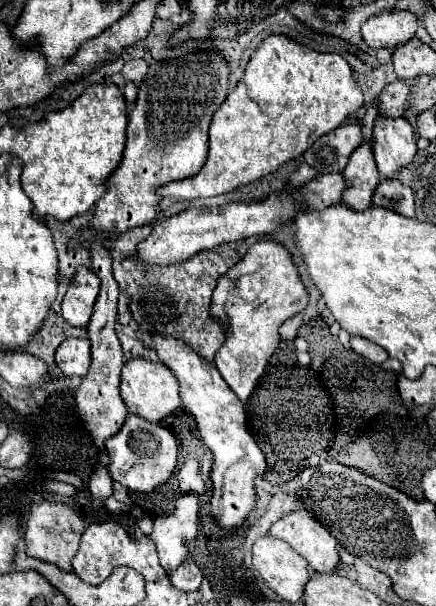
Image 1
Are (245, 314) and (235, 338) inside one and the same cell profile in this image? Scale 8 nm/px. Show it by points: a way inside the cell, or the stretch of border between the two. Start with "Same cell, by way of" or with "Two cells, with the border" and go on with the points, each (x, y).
Same cell, by way of (236, 330)

